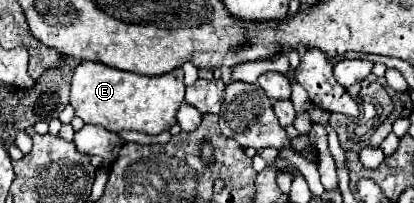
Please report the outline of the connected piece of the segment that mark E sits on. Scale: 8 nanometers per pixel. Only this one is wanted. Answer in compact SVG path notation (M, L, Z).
M81 62L71 78L71 106L75 116L85 124L103 126L109 132L137 130L161 134L177 124L177 110L185 98L183 70L177 68L163 76L144 76L125 70L115 70L103 62Z

